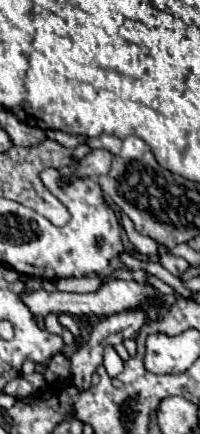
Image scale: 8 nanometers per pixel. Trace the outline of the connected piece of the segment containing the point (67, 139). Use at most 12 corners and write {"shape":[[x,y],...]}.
{"shape":[[47,131],[47,137],[75,149],[81,143],[87,143],[83,135]]}

